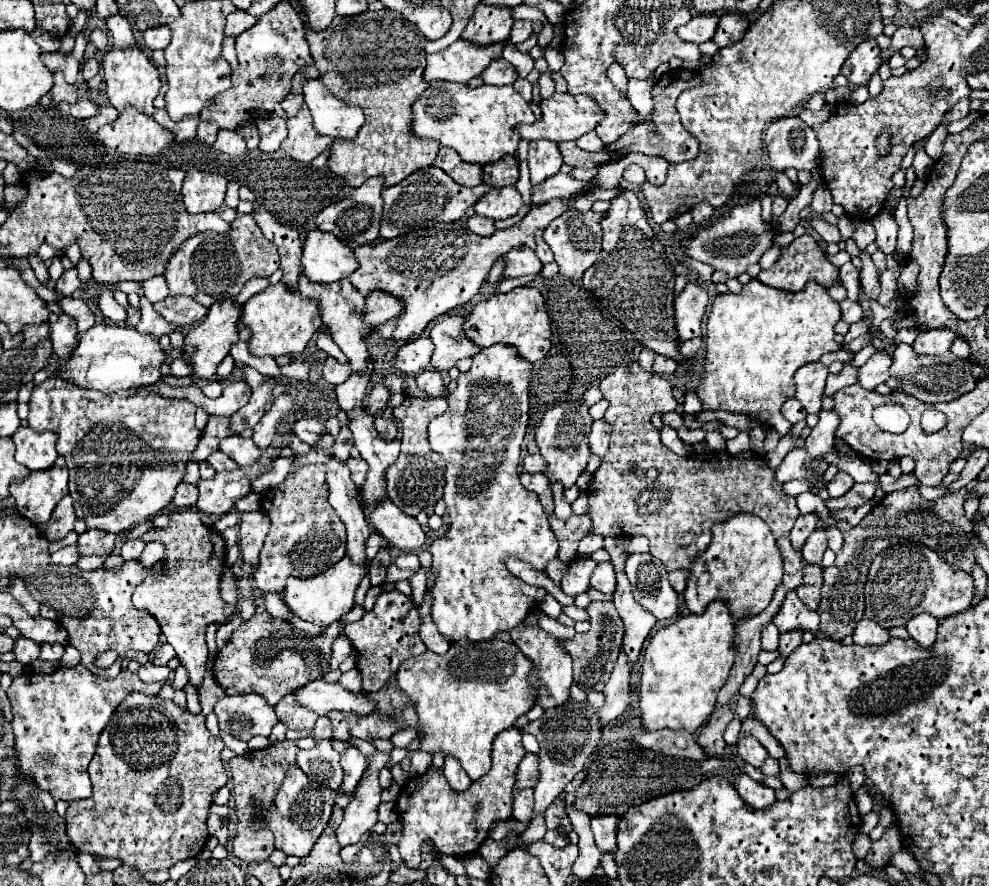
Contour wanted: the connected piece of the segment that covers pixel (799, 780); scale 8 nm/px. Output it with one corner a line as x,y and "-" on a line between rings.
781,759
779,765
781,765
781,781
783,781
785,789
797,791
797,789
803,789
807,785
807,777
805,775
799,775
799,773
793,773
793,771
787,769
787,759

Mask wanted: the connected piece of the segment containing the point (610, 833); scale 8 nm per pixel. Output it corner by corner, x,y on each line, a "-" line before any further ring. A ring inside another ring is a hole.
603,817
599,821
591,821
591,829
595,833
595,843
603,851
615,851
615,833
617,833
617,817

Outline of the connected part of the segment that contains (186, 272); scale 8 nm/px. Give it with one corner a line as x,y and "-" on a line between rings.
237,213
229,233
225,233
225,239
207,239
207,233
199,233
187,239
173,253
165,271
165,279
173,297
185,295
205,307
211,307
217,301
233,299
239,295
241,287
251,277
269,277
277,269
277,247
265,239
251,213

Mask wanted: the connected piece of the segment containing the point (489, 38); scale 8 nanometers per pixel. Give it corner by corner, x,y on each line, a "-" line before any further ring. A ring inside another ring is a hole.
479,3
467,27
461,33
461,39
475,45
495,45
509,39
513,19
509,7
489,7

